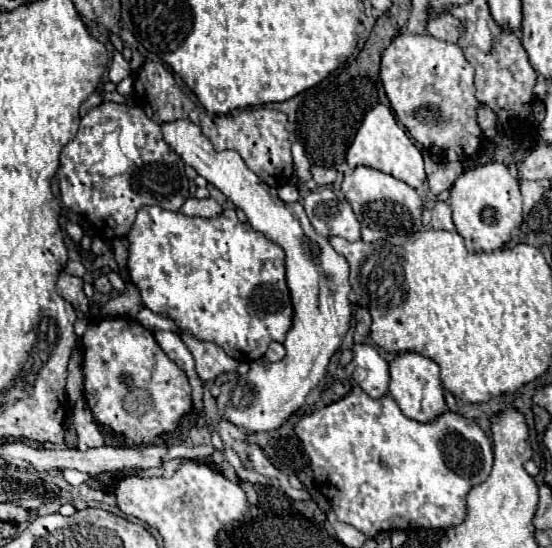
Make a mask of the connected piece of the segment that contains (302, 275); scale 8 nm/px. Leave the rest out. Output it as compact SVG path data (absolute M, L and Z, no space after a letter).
M190 120L164 122L162 136L166 144L184 160L184 164L192 166L202 178L216 186L236 208L246 212L248 222L254 230L278 242L286 252L286 284L294 308L292 328L288 330L284 340L286 356L280 362L254 360L246 374L240 374L222 384L222 392L216 400L218 412L232 424L242 426L248 432L266 432L280 428L286 422L286 418L304 404L310 390L322 384L328 362L350 328L352 308L348 298L348 260L344 260L344 256L340 256L330 246L328 238L320 236L312 228L300 202L282 202L276 194L276 188L264 184L244 164L238 152L224 150L218 154L212 148L212 142L202 134L198 124Z

